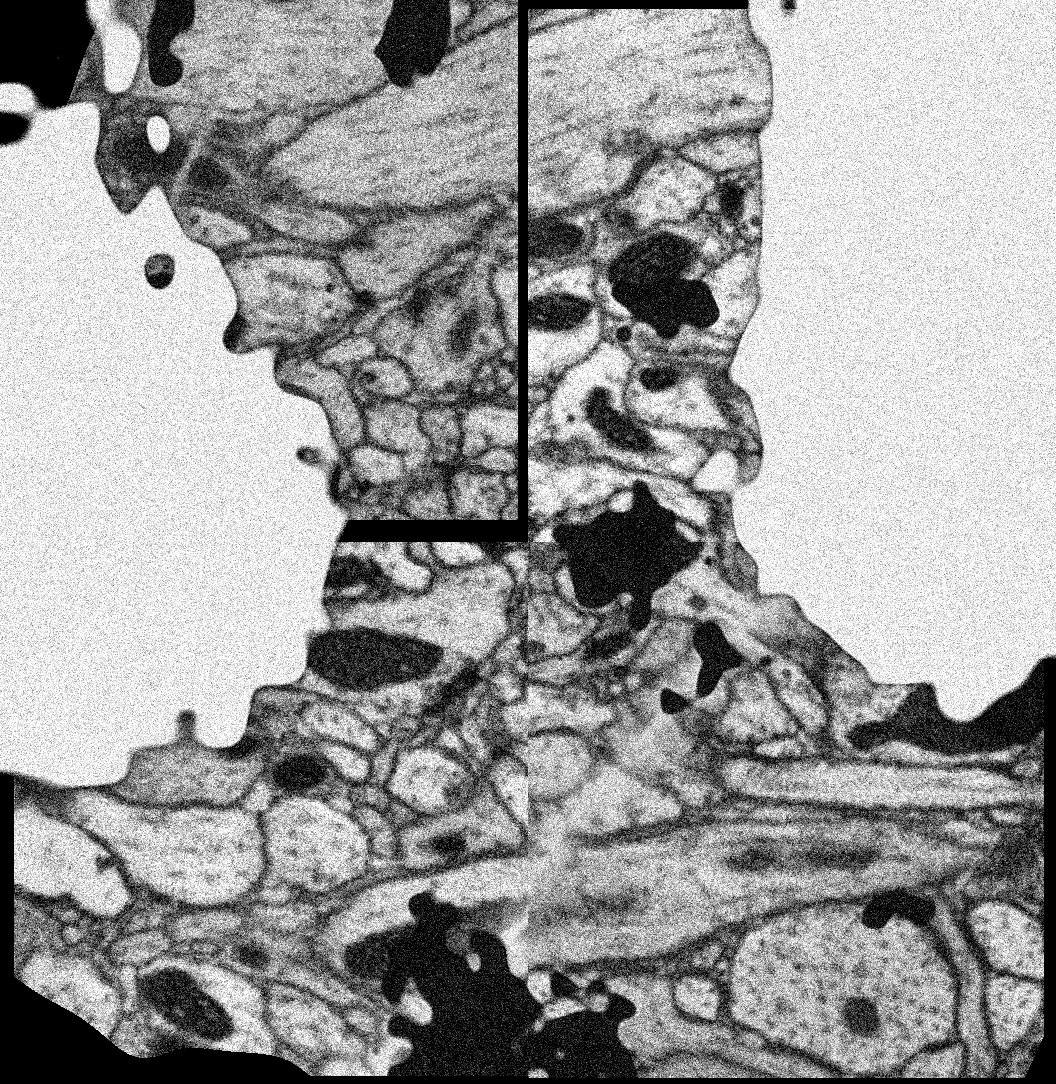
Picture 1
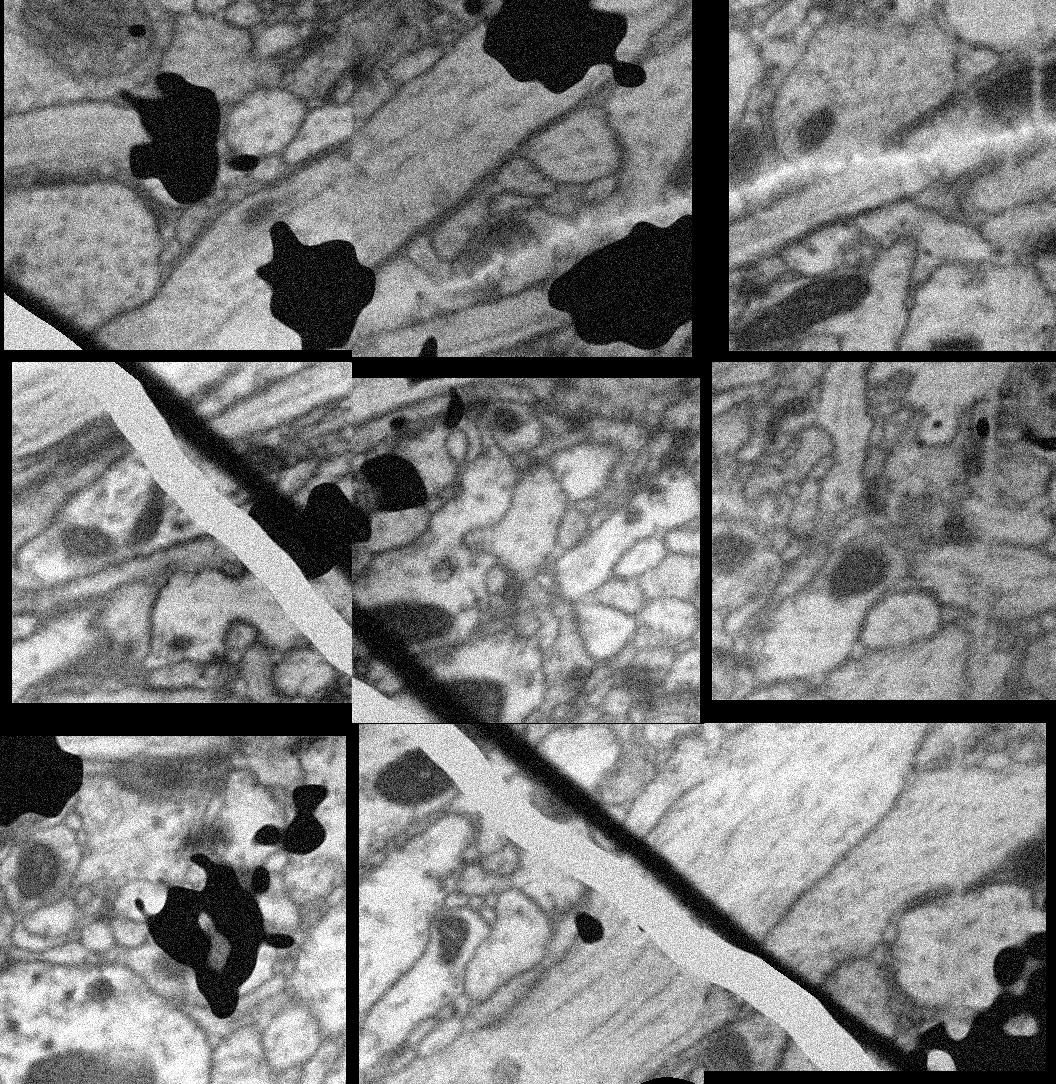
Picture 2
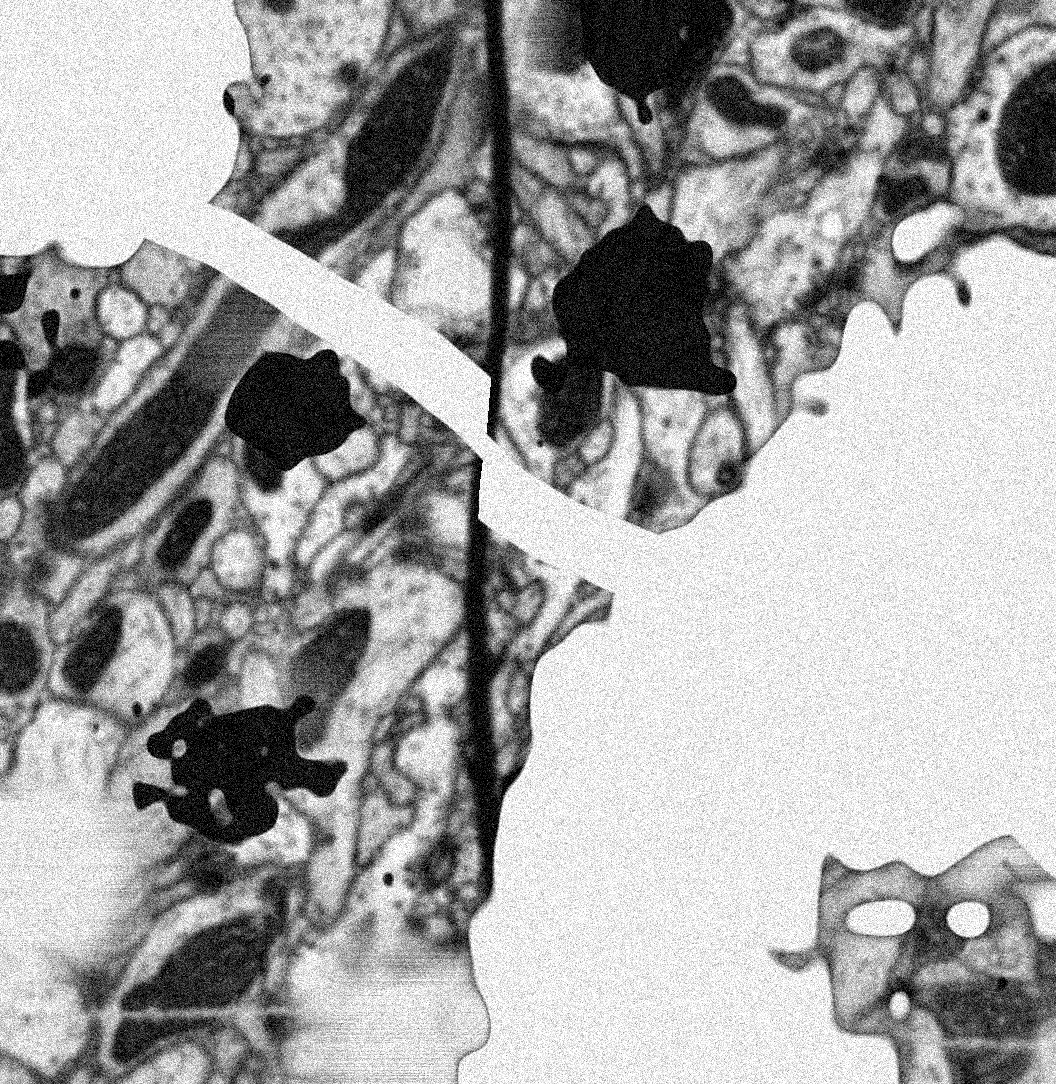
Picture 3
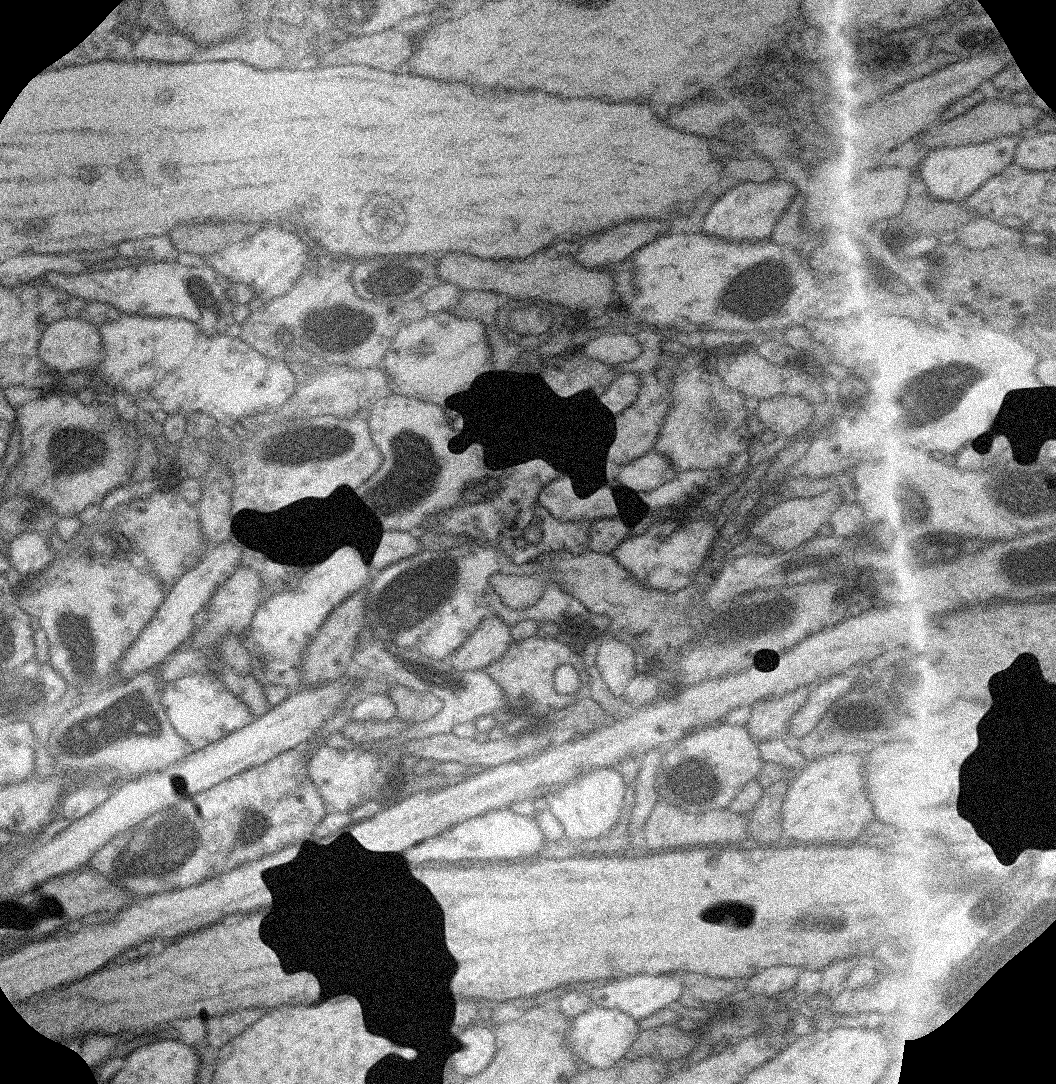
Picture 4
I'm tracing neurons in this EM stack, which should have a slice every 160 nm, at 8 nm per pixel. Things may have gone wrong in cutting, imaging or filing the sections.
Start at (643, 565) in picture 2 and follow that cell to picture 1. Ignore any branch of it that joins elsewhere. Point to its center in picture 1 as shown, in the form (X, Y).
(372, 464)

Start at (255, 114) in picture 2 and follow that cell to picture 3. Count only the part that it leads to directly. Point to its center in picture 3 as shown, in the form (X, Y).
(121, 310)

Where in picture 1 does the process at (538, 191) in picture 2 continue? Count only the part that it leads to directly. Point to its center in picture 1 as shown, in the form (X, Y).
(383, 832)

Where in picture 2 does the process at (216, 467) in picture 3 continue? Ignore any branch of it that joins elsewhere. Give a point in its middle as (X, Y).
(447, 240)

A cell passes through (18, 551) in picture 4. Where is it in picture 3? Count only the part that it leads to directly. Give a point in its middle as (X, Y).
(859, 95)

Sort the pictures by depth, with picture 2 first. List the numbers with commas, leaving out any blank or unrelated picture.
2, 4, 1, 3

